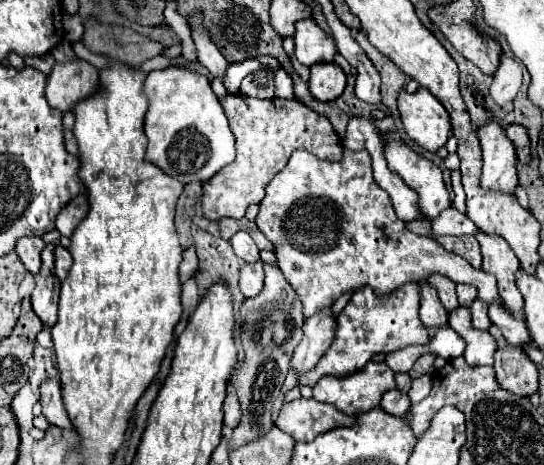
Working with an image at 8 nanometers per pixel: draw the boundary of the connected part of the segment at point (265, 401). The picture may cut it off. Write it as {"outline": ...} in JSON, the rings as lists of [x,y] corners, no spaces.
{"outline":[[[264,265],[266,281],[264,289],[254,299],[246,299],[240,315],[244,319],[242,323],[242,347],[244,347],[244,363],[240,369],[232,375],[230,383],[236,387],[240,405],[242,405],[242,421],[232,431],[230,443],[234,447],[244,445],[248,441],[254,441],[264,435],[264,431],[272,429],[272,403],[280,395],[280,387],[288,375],[290,369],[290,357],[294,347],[302,339],[302,303],[296,295],[296,291],[290,287],[290,283],[284,279],[278,267]]]}

